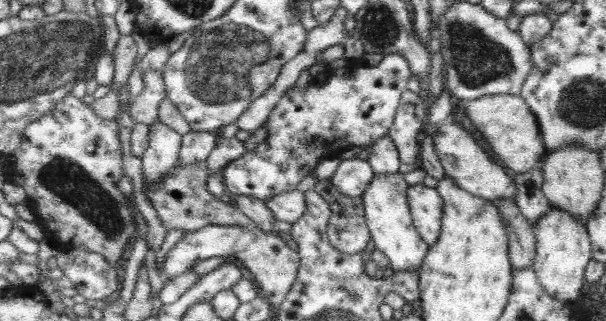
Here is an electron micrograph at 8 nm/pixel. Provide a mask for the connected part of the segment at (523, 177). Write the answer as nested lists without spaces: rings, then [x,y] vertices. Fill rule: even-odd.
[[[532,169],[526,173],[516,173],[518,193],[514,197],[515,205],[525,218],[525,221],[534,226],[551,209],[551,204],[542,193],[543,171]]]

